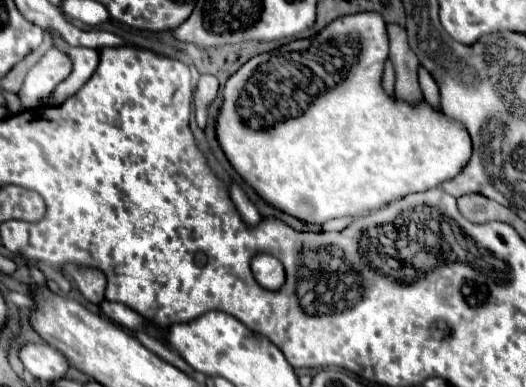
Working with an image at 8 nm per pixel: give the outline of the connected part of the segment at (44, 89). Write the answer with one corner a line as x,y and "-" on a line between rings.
56,49
46,53
44,59
40,59
30,69
30,73
24,79
22,89
18,91
22,105
26,109
40,107
40,99
50,95
52,89
70,75
70,71
72,71
72,63
66,55
58,53

